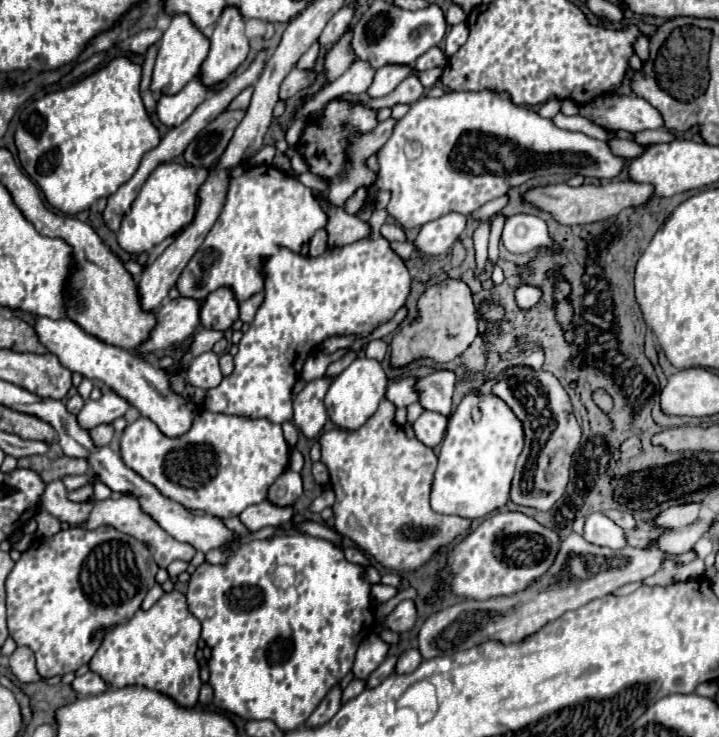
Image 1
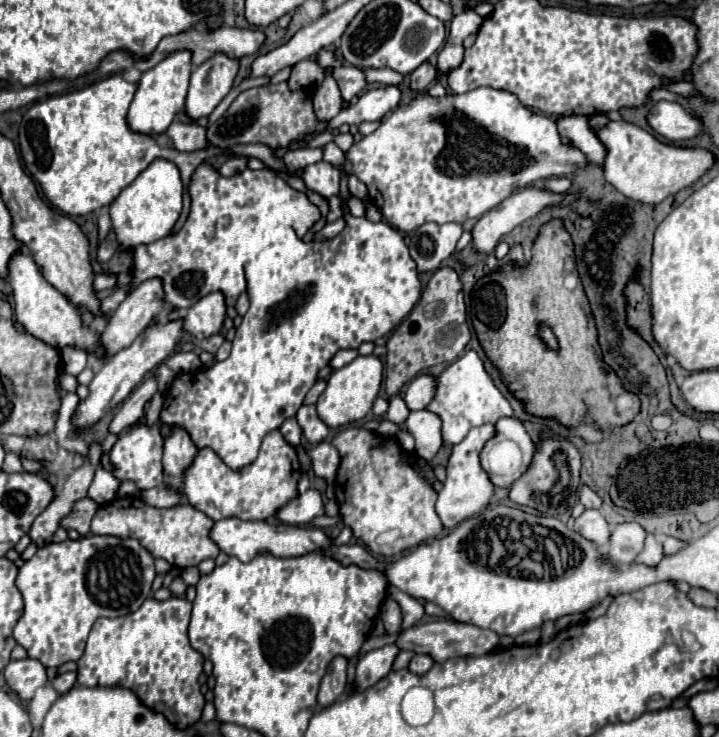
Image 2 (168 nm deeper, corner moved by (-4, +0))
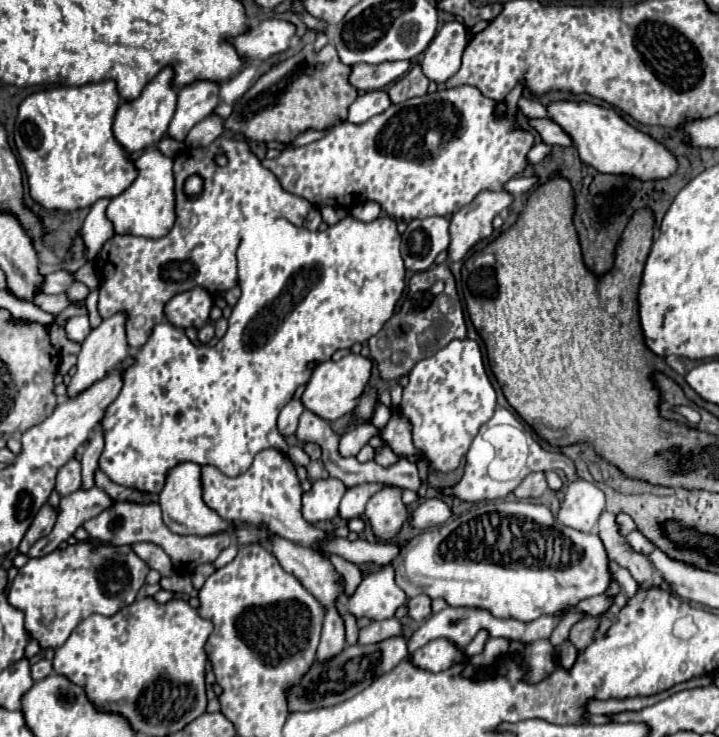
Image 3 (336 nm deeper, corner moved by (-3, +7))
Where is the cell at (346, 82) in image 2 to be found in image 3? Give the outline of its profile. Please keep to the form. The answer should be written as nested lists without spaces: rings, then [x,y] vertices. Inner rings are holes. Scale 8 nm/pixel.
[[[396,61],[392,65],[368,65],[356,63],[350,67],[350,85],[358,91],[374,91],[384,89],[386,85],[394,83],[410,69],[410,61]]]

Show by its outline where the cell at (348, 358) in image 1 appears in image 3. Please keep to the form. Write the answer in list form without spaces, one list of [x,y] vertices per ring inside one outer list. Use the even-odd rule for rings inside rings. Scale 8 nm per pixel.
[[[292,399],[278,415],[278,431],[280,435],[284,437],[290,437],[296,433],[298,429],[298,419],[300,419],[300,413],[304,411],[304,405],[300,399]]]

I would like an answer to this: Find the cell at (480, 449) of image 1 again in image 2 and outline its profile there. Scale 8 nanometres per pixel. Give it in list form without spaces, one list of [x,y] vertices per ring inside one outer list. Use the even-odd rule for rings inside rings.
[[[493,424],[473,428],[465,436],[465,440],[455,444],[453,450],[451,450],[451,458],[449,458],[449,464],[447,464],[447,478],[445,478],[443,490],[439,492],[437,502],[435,502],[435,512],[437,512],[445,530],[453,530],[463,520],[479,514],[483,508],[487,508],[489,498],[493,496],[495,488],[493,488],[489,476],[485,474],[485,470],[479,464],[479,452],[491,436],[493,436]]]

